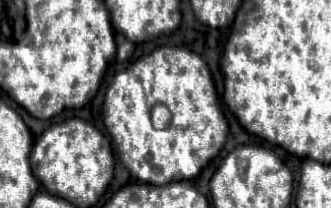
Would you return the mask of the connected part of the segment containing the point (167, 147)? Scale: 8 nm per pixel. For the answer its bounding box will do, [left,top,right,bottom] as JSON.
[103,46,229,186]

